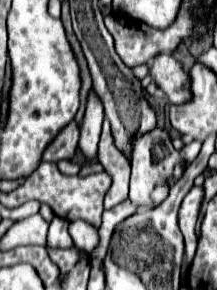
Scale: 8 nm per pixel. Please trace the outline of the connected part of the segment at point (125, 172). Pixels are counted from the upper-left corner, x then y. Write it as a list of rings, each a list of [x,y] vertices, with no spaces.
[[[107,120],[103,122],[103,132],[101,132],[101,140],[99,140],[97,158],[103,164],[105,172],[111,176],[109,194],[105,194],[105,208],[113,208],[119,202],[127,200],[129,192],[129,162],[115,148],[113,136],[111,136],[111,126],[109,126]]]

